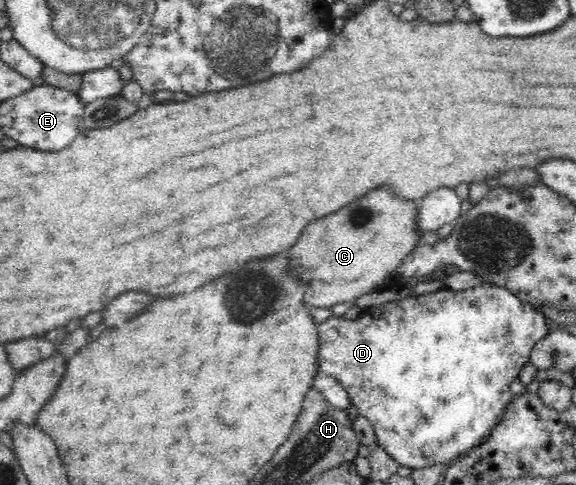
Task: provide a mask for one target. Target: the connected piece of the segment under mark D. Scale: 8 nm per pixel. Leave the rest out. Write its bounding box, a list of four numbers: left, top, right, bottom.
[318,283,549,469]

